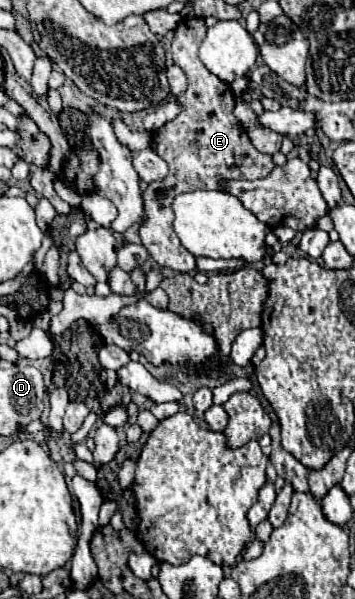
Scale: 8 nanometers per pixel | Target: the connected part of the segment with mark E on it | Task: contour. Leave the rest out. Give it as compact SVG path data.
M184 18L176 28L176 36L172 40L172 58L188 76L188 90L176 96L176 102L182 106L182 112L158 128L152 134L152 150L168 162L168 176L162 182L152 182L142 192L144 200L144 224L140 224L138 234L142 246L148 254L166 268L176 272L196 270L194 256L180 244L178 236L172 230L172 200L182 192L192 190L224 190L224 180L258 180L272 172L276 166L272 156L258 152L246 130L240 126L236 116L232 114L234 96L226 82L208 72L208 68L198 58L198 46L206 36L204 18Z

